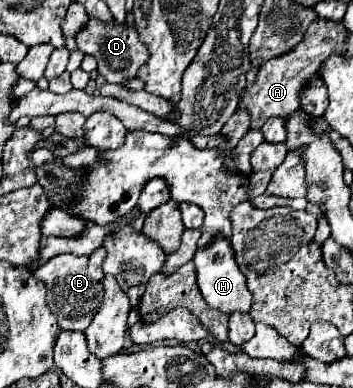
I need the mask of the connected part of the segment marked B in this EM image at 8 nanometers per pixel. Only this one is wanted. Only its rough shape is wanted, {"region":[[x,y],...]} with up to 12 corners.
{"region":[[100,247],[56,255],[34,271],[66,331],[84,331],[100,309]]}

